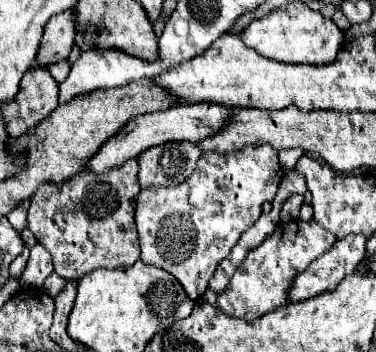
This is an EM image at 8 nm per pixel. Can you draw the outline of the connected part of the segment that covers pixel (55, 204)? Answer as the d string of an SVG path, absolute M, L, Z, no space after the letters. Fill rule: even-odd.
M129 159L125 165L115 167L103 175L87 175L87 171L79 171L61 187L43 185L37 189L37 193L31 197L27 221L37 241L51 253L57 275L61 275L67 281L79 281L93 269L131 267L139 259L141 249L135 229L135 203L141 187L137 181L137 169L137 159Z

